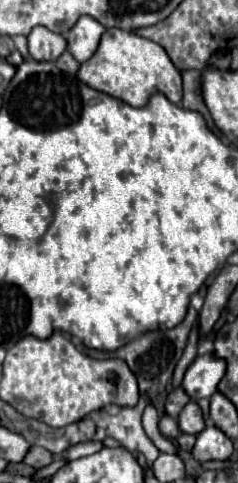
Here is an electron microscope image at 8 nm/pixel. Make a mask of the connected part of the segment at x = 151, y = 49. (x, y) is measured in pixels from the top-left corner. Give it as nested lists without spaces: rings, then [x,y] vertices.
[[[121,28],[105,30],[97,52],[81,64],[77,78],[99,92],[127,102],[129,106],[145,106],[155,92],[165,94],[173,104],[181,104],[183,96],[181,72],[175,68],[171,58],[167,58],[163,46]]]

